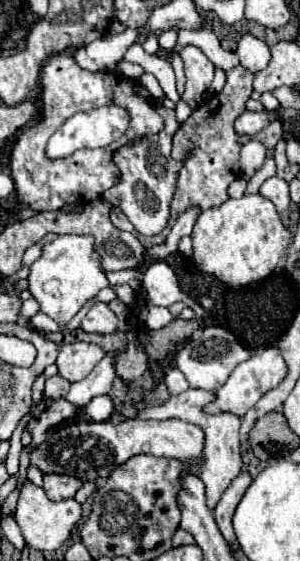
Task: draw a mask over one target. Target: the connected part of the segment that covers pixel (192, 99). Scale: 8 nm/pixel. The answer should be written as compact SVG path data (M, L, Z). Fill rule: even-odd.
M195 46L183 48L181 58L185 62L185 74L187 74L185 92L181 98L191 106L191 110L197 110L197 106L201 106L201 102L203 102L203 92L209 88L209 84L213 80L215 66Z

